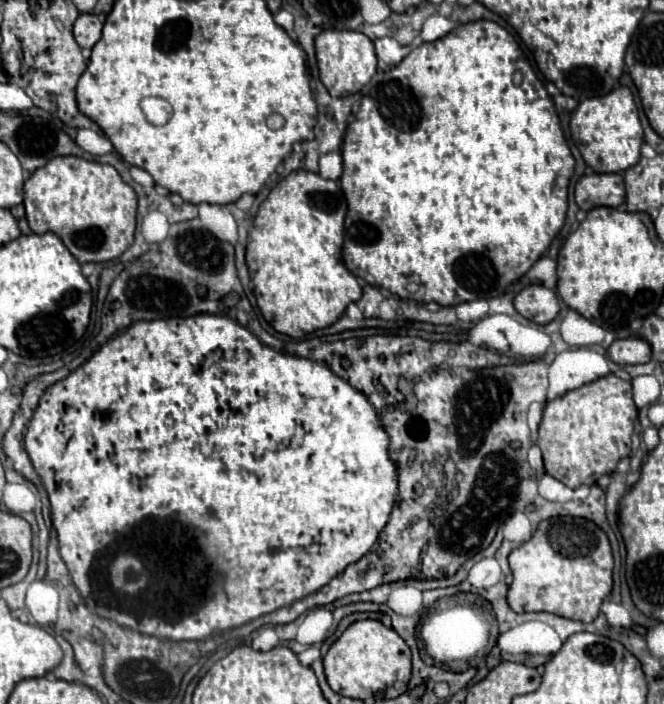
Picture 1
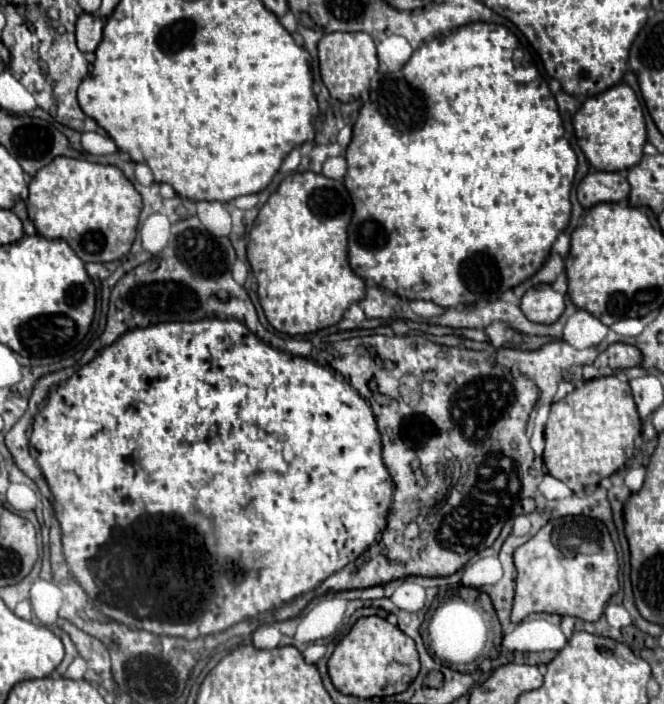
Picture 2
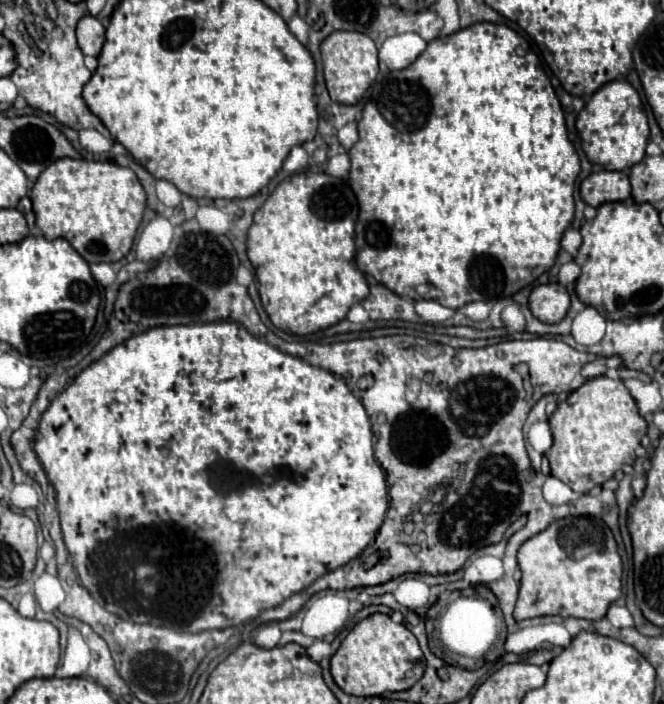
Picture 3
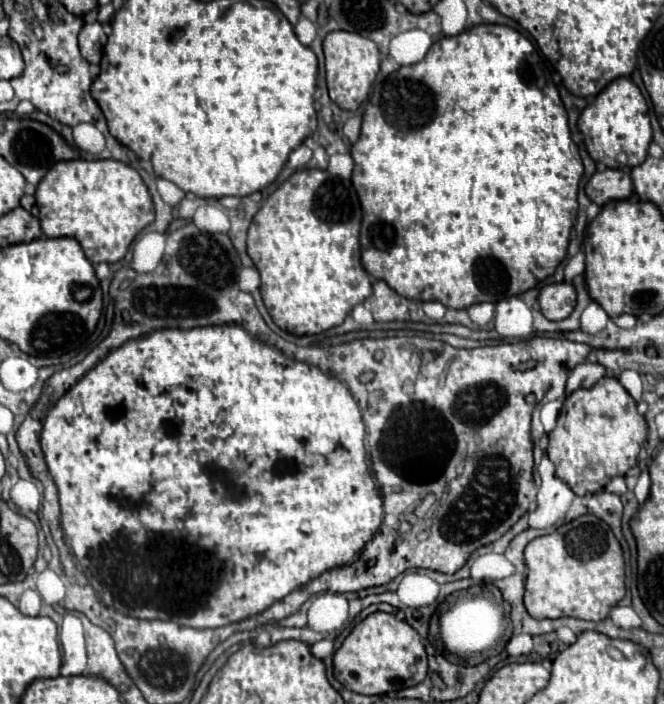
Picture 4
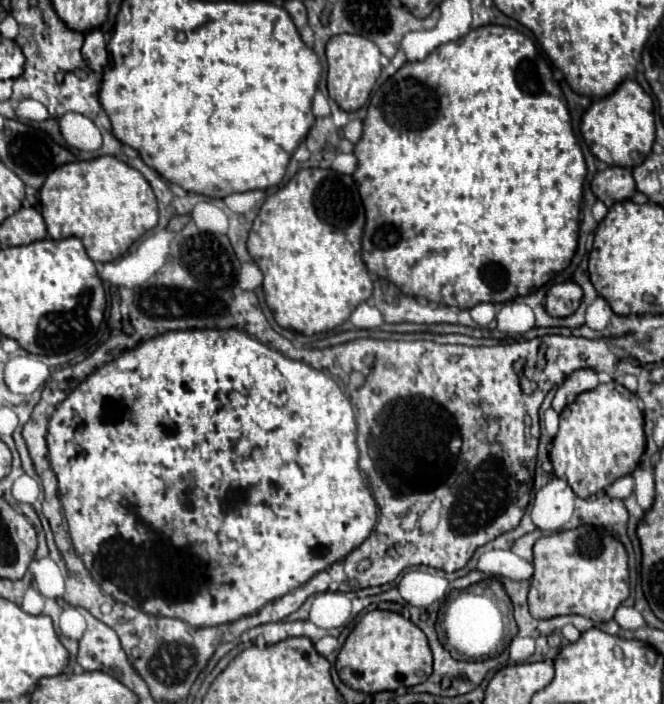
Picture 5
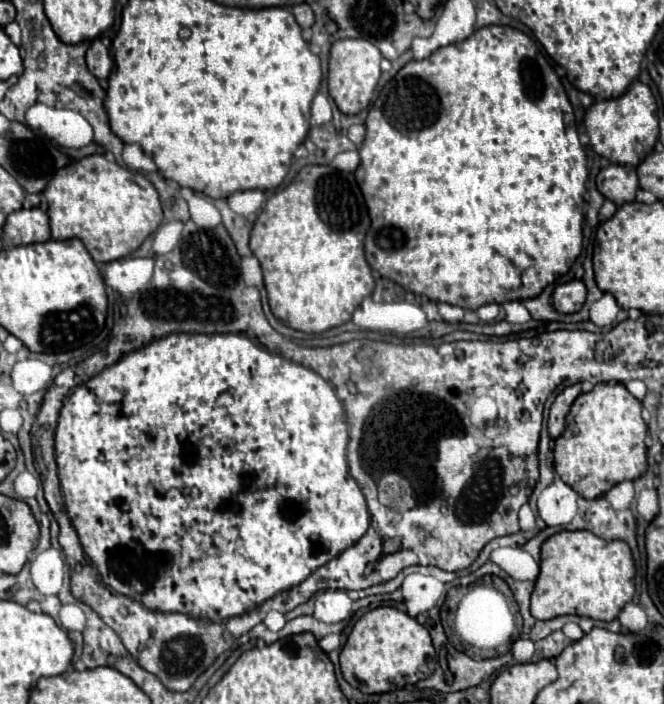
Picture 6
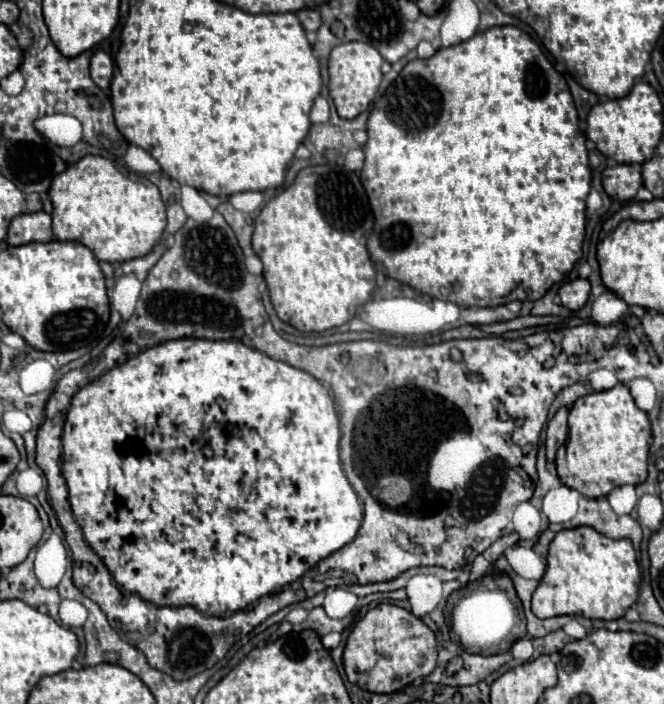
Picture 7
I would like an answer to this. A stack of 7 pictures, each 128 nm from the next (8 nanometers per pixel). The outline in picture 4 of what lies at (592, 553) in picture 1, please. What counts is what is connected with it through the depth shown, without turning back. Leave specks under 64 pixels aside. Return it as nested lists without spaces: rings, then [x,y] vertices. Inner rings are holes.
[[[592,514],[580,516],[568,524],[562,524],[552,534],[534,538],[524,550],[524,562],[528,566],[526,576],[526,592],[524,592],[524,606],[532,618],[580,618],[600,622],[604,620],[610,610],[622,600],[626,594],[624,586],[624,558],[622,548],[612,534],[610,526],[598,520]]]

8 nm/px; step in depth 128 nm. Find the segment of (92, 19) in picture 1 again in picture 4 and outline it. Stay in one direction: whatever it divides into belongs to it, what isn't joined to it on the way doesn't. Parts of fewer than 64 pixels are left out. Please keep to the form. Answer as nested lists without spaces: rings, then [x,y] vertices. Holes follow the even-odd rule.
[[[90,22],[84,24],[80,34],[78,34],[78,42],[80,42],[80,52],[82,56],[92,62],[92,64],[100,64],[102,58],[102,48],[106,44],[106,34],[100,26],[100,22]]]

